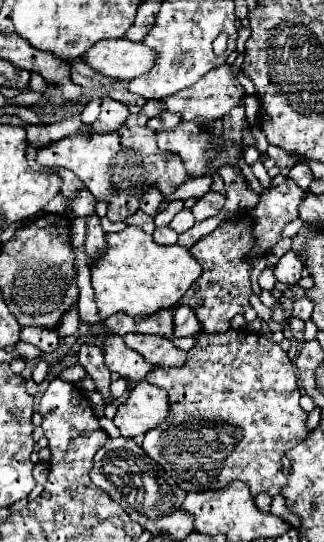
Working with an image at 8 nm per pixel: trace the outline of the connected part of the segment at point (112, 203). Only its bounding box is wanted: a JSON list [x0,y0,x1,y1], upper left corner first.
[36,127,188,221]

